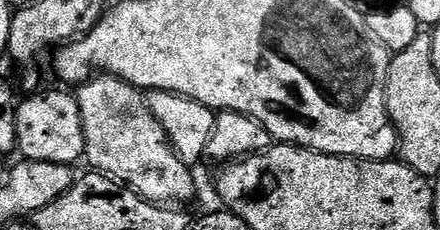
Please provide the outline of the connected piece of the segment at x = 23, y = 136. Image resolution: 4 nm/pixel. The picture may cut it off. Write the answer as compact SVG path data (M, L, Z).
M46 92L43 96L34 96L38 94L30 94L30 96L19 103L16 110L16 134L18 135L18 152L22 160L35 160L36 162L52 162L53 164L69 164L71 166L77 165L77 160L81 161L86 154L86 143L84 142L84 122L80 114L80 106L78 105L77 95L66 92Z

